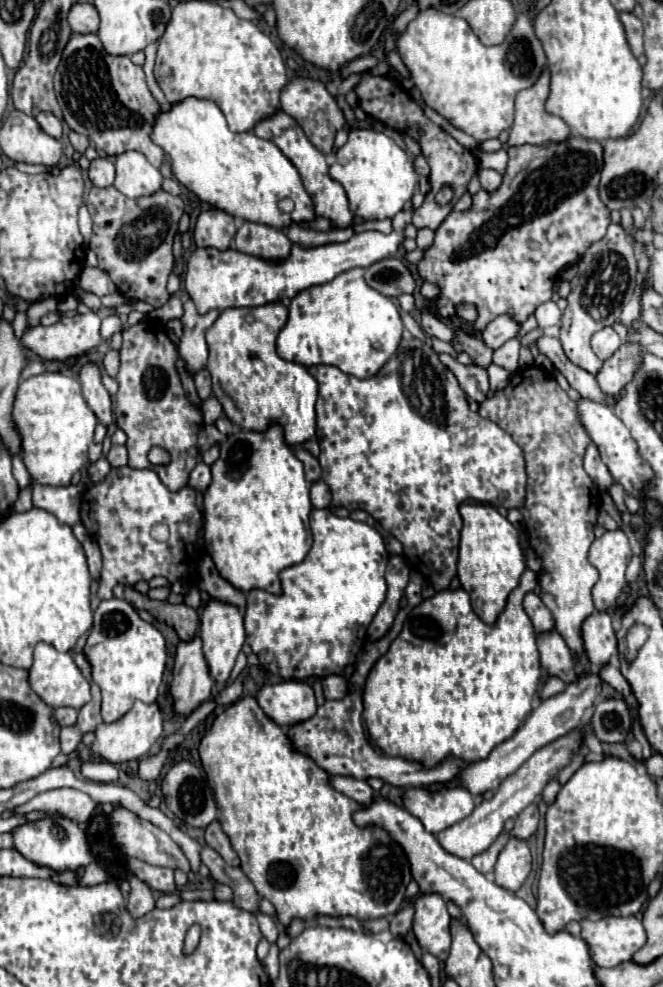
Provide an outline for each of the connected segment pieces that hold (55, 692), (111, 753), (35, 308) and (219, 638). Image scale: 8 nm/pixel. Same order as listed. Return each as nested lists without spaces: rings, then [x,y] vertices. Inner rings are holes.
[[[38,643],[34,647],[34,663],[28,669],[30,677],[28,683],[32,687],[32,691],[50,707],[74,707],[80,709],[82,705],[86,705],[90,701],[90,683],[88,679],[82,675],[82,671],[76,667],[74,659],[70,657],[70,653],[60,653],[56,651],[52,645],[48,643]]]
[[[136,701],[134,707],[122,715],[114,723],[102,723],[96,729],[96,741],[92,743],[92,751],[96,757],[102,757],[110,763],[128,763],[132,759],[140,759],[150,751],[150,747],[163,732],[163,717],[158,703],[142,703]]]
[[[50,297],[50,299],[44,299],[44,301],[32,303],[32,307],[28,309],[28,325],[38,325],[40,317],[54,311],[56,305],[58,305],[58,297]]]
[[[210,599],[202,613],[200,613],[200,637],[204,643],[204,655],[210,667],[210,675],[218,685],[224,685],[230,677],[230,671],[234,667],[236,655],[240,653],[246,633],[244,633],[244,623],[242,623],[242,613],[236,605],[232,603],[224,603],[218,599]]]

